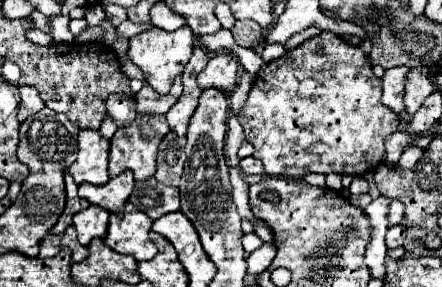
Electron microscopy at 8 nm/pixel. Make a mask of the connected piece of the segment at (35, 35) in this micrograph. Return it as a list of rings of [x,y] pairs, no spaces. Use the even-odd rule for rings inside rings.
[[[29,28],[29,30],[27,30],[27,40],[35,42],[35,44],[39,44],[39,46],[49,46],[49,44],[53,42],[45,32],[41,32],[41,30],[37,30],[37,28]]]

